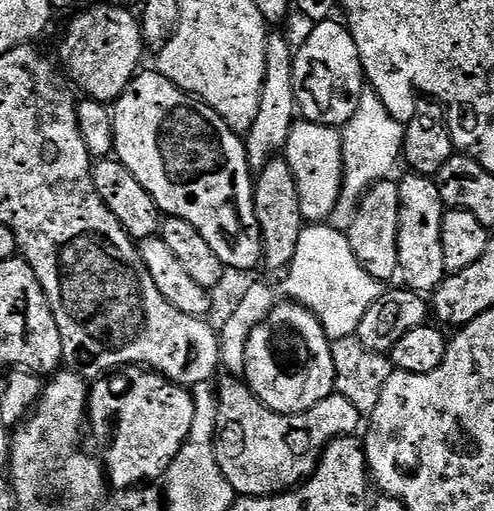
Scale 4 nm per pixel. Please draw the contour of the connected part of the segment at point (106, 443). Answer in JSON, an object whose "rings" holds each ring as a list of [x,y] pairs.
{"rings":[[[127,366],[121,370],[115,371],[113,374],[107,375],[105,378],[98,378],[95,384],[88,392],[86,401],[86,410],[88,413],[88,432],[94,435],[94,444],[98,447],[97,455],[100,457],[100,463],[104,469],[105,479],[108,481],[111,489],[121,490],[123,488],[137,488],[145,485],[147,482],[158,482],[165,477],[167,470],[172,466],[172,462],[176,458],[176,454],[180,454],[180,450],[184,446],[184,442],[188,438],[188,430],[192,428],[192,414],[194,413],[194,397],[189,387],[181,384],[174,384],[168,378],[164,378],[158,372],[151,372],[149,368],[141,366]]]}

